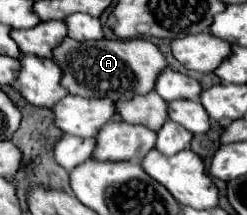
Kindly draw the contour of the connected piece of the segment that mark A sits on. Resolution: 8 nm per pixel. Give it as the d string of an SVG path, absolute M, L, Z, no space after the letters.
M65 38L53 52L51 58L63 72L61 86L69 94L85 98L109 98L109 100L129 100L137 94L147 94L155 88L155 76L167 66L165 56L155 44L145 38L129 40L89 40L77 42Z

